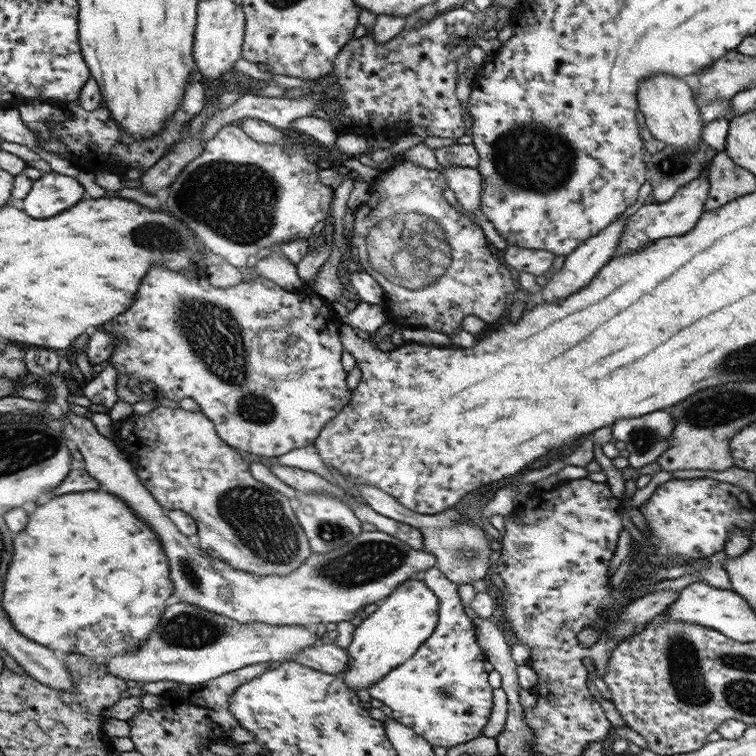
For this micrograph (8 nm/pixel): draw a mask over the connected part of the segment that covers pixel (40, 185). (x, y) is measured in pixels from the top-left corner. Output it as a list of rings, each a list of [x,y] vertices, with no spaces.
[[[50,170],[50,172],[44,172],[42,177],[33,181],[31,190],[23,199],[22,210],[26,211],[34,219],[51,218],[66,212],[70,206],[79,204],[85,197],[86,188],[78,178],[66,174],[58,174],[58,172]]]

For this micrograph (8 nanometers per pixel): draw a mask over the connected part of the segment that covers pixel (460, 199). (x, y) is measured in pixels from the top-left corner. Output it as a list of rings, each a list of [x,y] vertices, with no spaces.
[[[444,167],[438,170],[444,173],[448,181],[449,194],[452,200],[467,215],[480,208],[483,176],[478,169],[471,167]]]

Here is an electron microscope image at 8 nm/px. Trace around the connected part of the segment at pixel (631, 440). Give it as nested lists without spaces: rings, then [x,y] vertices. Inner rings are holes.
[[[660,409],[639,417],[618,418],[611,427],[615,442],[629,452],[627,458],[629,468],[640,469],[642,466],[657,462],[658,457],[672,445],[670,444],[670,439],[672,439],[670,433],[674,430],[674,425],[676,424],[672,420],[672,414],[668,410]]]

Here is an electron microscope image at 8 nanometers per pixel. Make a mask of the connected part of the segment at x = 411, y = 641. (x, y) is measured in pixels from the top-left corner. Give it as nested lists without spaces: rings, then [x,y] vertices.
[[[419,578],[410,579],[394,590],[383,604],[356,625],[352,641],[346,648],[348,667],[340,673],[350,690],[368,690],[391,669],[400,666],[420,649],[434,633],[439,619],[439,599]]]

